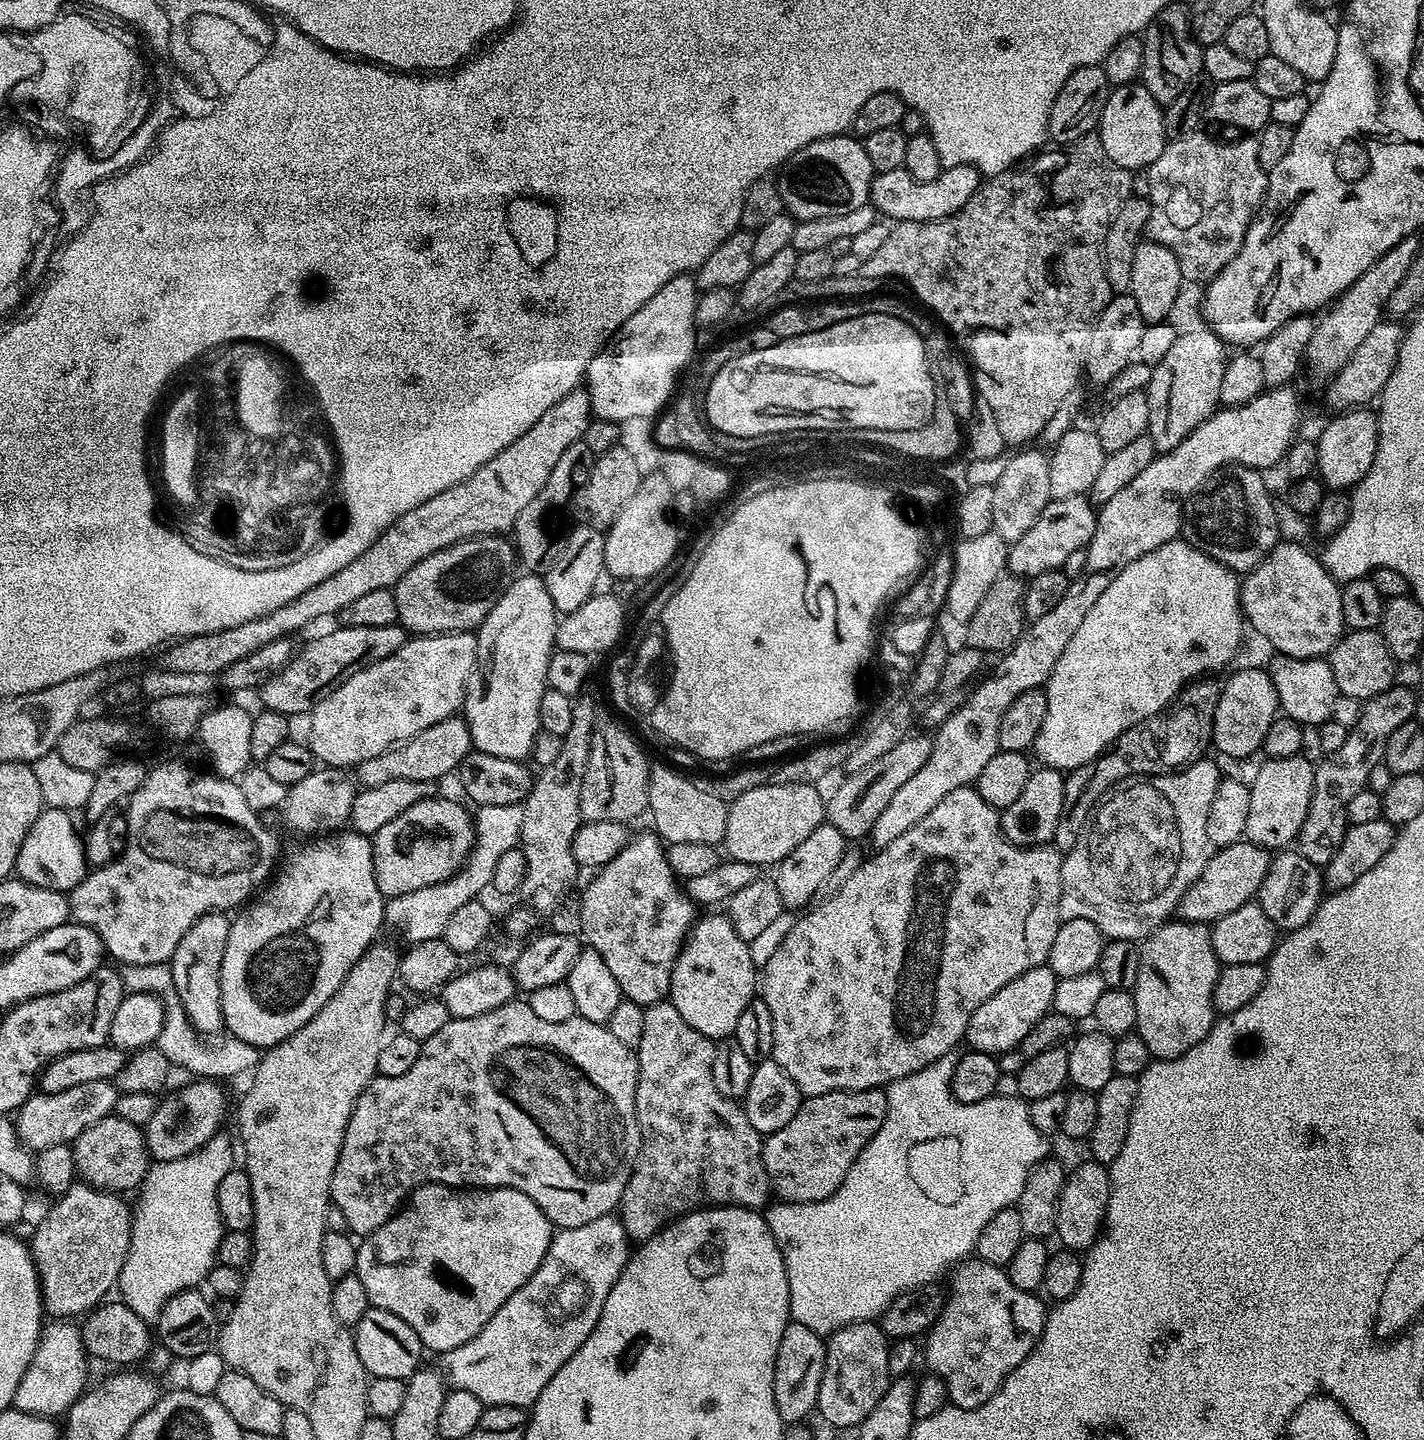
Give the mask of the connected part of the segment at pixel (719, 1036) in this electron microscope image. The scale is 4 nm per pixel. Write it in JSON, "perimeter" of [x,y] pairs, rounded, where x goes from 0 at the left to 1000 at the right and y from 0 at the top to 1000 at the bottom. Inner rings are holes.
{"perimeter":[[[492,635],[487,642],[486,647],[480,653],[480,659],[475,667],[472,674],[471,696],[484,713],[487,713],[490,718],[493,718],[499,723],[512,722],[516,717],[521,701],[524,701],[524,699],[532,691],[532,669],[528,667],[528,661],[525,658],[527,658],[526,653],[522,653],[518,649],[518,646],[514,642],[513,635]]]}

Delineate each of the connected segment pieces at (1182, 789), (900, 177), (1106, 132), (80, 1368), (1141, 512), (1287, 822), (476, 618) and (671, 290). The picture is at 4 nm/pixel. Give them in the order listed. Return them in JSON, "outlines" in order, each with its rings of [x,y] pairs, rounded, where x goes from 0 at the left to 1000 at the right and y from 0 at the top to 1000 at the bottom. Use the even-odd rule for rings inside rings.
{"outlines":[[[[838,527],[834,532],[816,539],[787,544],[773,555],[763,577],[746,597],[744,635],[747,639],[763,638],[772,643],[776,651],[801,654],[828,631],[829,624],[841,607],[844,607],[853,591],[850,579],[847,579],[847,568],[858,537],[853,528],[843,527]]],[[[673,114],[669,117],[663,117],[656,126],[645,126],[636,117],[615,119],[612,123],[612,144],[619,151],[626,154],[645,154],[652,156],[657,153],[664,153],[669,150],[683,135],[688,131],[690,123],[688,119],[680,114]]],[[[800,57],[782,60],[772,80],[771,102],[779,112],[787,117],[805,117],[819,102],[817,75]]],[[[34,919],[28,923],[28,931],[24,938],[24,942],[21,943],[21,947],[18,949],[18,953],[15,954],[15,960],[13,960],[13,965],[8,974],[12,981],[20,981],[22,983],[42,985],[60,966],[60,962],[63,960],[63,942],[59,938],[56,923],[53,919]]],[[[893,268],[873,281],[855,283],[851,289],[841,296],[827,310],[824,310],[824,313],[813,316],[812,319],[808,321],[808,324],[805,324],[805,326],[802,326],[802,329],[799,329],[799,332],[794,335],[794,338],[785,340],[785,343],[782,343],[782,346],[779,346],[779,349],[777,349],[772,353],[768,374],[763,381],[763,397],[783,398],[794,390],[827,374],[830,369],[833,346],[842,342],[846,334],[857,326],[863,324],[883,326],[895,324],[904,315],[904,310],[910,303],[910,297],[913,294],[913,278],[908,269]]],[[[912,524],[890,526],[878,542],[876,549],[876,567],[874,581],[879,585],[891,590],[902,590],[911,583],[913,574],[919,565],[921,553],[921,544],[924,540],[923,531]]],[[[334,372],[332,375],[323,375],[313,379],[302,388],[296,388],[294,393],[285,396],[277,409],[279,418],[279,433],[284,439],[293,442],[310,442],[311,439],[327,439],[336,437],[344,426],[350,415],[357,409],[364,394],[364,384],[359,374],[350,372]]],[[[483,190],[471,193],[456,210],[452,211],[435,227],[435,235],[430,235],[414,251],[412,271],[414,274],[416,290],[438,293],[442,290],[458,290],[466,286],[475,272],[475,260],[489,244],[489,228],[490,198],[488,194]]]]}

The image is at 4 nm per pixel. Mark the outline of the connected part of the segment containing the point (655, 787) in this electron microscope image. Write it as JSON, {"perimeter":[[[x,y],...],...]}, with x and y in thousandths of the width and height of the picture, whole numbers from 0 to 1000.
{"perimeter":[[[459,530],[455,535],[455,560],[454,563],[458,564],[459,577],[464,584],[469,586],[476,585],[496,585],[504,588],[508,587],[510,579],[510,572],[511,571],[511,558],[507,554],[503,554],[498,549],[494,549],[487,546],[485,538],[480,539],[478,536],[474,536],[469,531]]]}

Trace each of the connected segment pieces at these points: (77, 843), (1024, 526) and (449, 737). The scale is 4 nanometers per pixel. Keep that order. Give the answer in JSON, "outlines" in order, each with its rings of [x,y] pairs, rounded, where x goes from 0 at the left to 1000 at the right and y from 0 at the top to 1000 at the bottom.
{"outlines":[[[[32,560],[29,563],[24,574],[21,574],[21,579],[18,579],[18,585],[15,585],[15,590],[13,590],[10,606],[13,610],[21,615],[29,615],[46,621],[50,620],[55,613],[59,611],[63,601],[59,594],[57,578],[53,578],[53,572],[50,568],[44,562]]],[[[717,312],[711,317],[709,316],[700,333],[698,333],[698,353],[697,368],[709,378],[721,371],[731,358],[732,354],[738,347],[737,326],[735,315]]],[[[325,497],[314,497],[310,499],[310,501],[305,501],[305,504],[299,504],[296,510],[291,510],[291,513],[265,524],[265,526],[257,526],[257,529],[249,531],[249,539],[256,547],[269,546],[271,543],[283,541],[290,543],[309,543],[311,539],[315,539],[317,536],[318,538],[331,522],[331,503]]]]}

